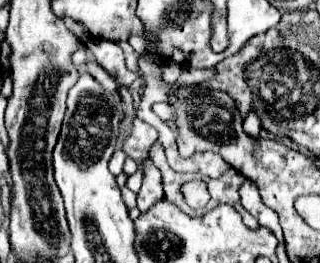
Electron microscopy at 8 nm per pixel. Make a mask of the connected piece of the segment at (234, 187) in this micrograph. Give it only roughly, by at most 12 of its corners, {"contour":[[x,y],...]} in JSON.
{"contour":[[230,168],[207,182],[211,194],[205,210],[229,204],[249,228],[259,222],[241,206],[238,191],[245,179]]}

